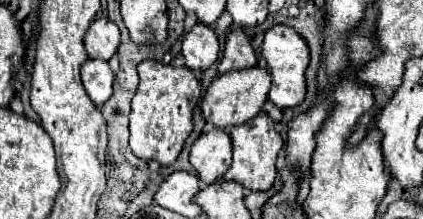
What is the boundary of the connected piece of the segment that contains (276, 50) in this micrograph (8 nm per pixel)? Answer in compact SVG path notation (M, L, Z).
M278 24L278 26L272 26L270 30L266 30L264 40L260 44L260 52L262 52L262 58L266 60L266 68L268 68L270 78L272 78L272 86L270 86L268 98L278 108L298 106L304 100L304 96L306 96L304 72L306 72L308 62L310 62L310 54L308 54L308 46L306 46L304 38L298 36L292 28Z

